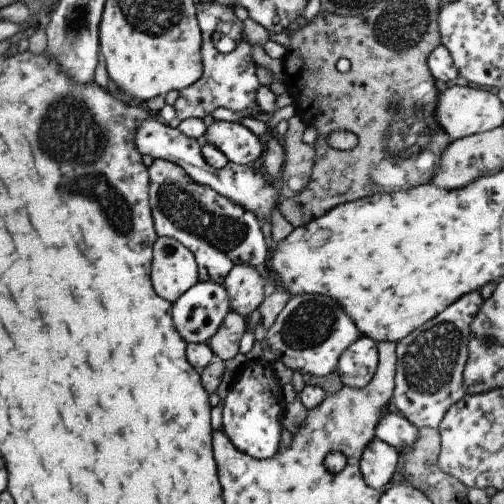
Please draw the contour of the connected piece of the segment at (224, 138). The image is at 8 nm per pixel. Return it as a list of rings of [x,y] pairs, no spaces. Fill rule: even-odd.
[[[214,121],[203,136],[209,145],[223,152],[230,162],[239,165],[248,165],[264,153],[265,145],[239,122]]]

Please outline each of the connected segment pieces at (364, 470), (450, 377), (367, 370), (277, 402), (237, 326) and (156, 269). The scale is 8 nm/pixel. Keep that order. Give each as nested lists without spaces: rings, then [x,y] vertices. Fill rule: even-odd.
[[[374,437],[364,449],[359,462],[360,474],[366,484],[376,490],[384,488],[398,468],[399,453],[397,448]]]
[[[480,292],[464,294],[396,345],[395,387],[391,406],[417,429],[438,428],[448,409],[466,396],[463,370],[468,360],[470,325],[482,304]]]
[[[360,336],[340,355],[336,372],[344,387],[361,389],[371,381],[377,366],[377,342]]]
[[[263,360],[246,363],[228,391],[222,410],[221,430],[238,450],[260,460],[272,458],[278,452],[283,427],[281,418],[287,405],[282,386],[292,384],[294,372],[280,360],[275,361],[275,364],[282,366],[278,372],[274,372],[271,364]]]
[[[230,311],[210,338],[209,345],[213,353],[223,361],[239,356],[240,339],[247,331],[248,319],[240,316],[236,311]]]
[[[158,237],[153,244],[151,276],[156,294],[173,304],[199,281],[194,253],[176,239]]]

